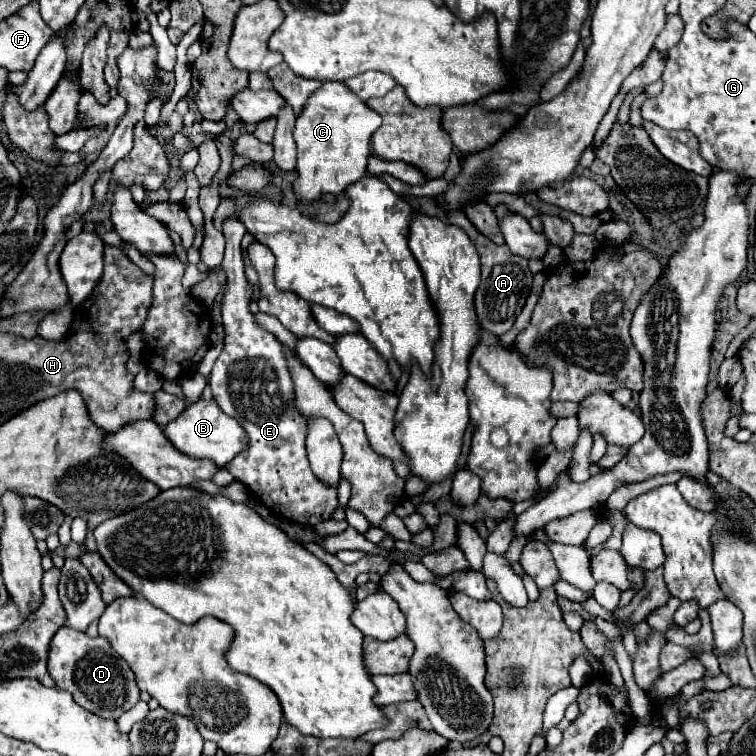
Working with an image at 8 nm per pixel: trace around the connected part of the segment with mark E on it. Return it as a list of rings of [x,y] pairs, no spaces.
[[[231,216],[223,222],[223,234],[227,240],[225,258],[221,264],[227,274],[227,294],[221,306],[225,348],[213,366],[209,384],[219,408],[233,416],[249,436],[249,448],[233,458],[225,468],[275,516],[311,528],[313,524],[329,520],[339,506],[337,488],[321,484],[309,468],[305,452],[307,422],[295,408],[293,382],[283,346],[271,332],[263,330],[255,322],[255,316],[249,310],[253,288],[247,282],[241,256],[245,226]]]

